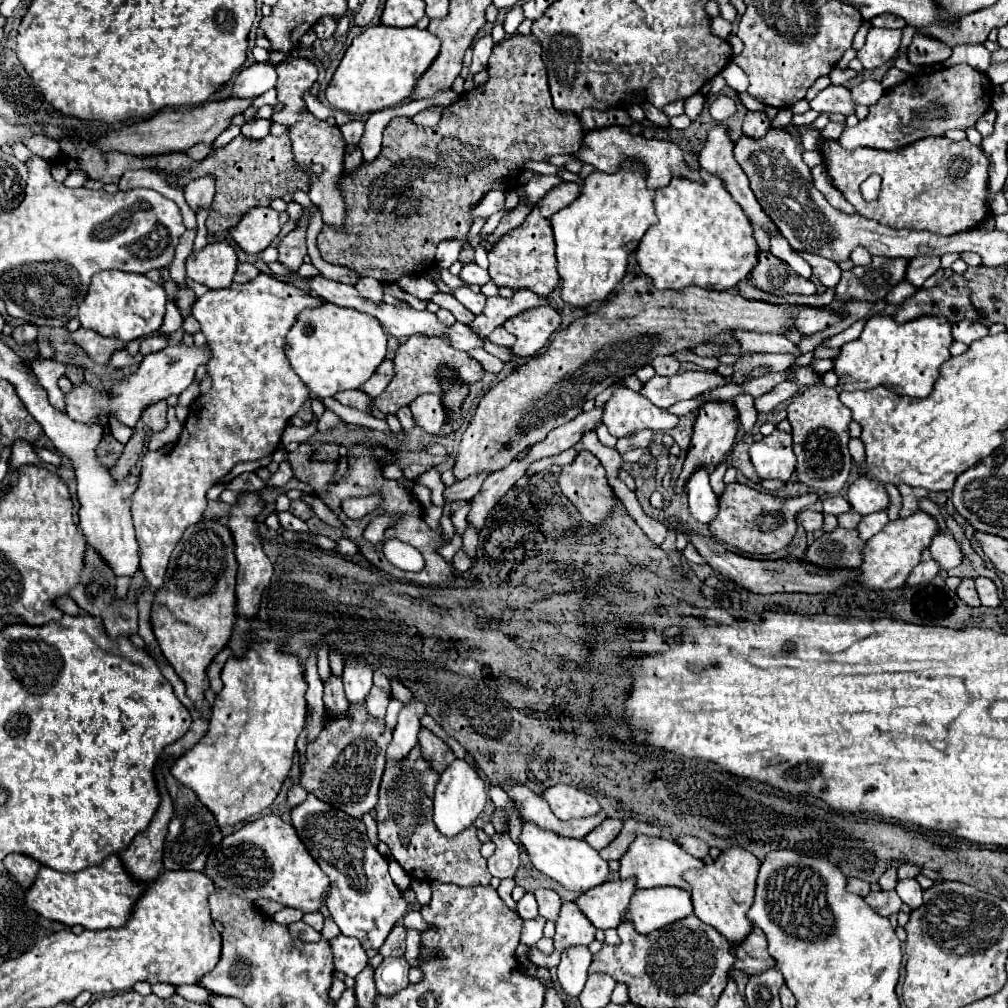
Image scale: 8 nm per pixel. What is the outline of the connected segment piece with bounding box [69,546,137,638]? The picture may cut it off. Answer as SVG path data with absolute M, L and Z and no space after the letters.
M87 546L85 556L83 556L83 570L79 576L79 584L75 588L71 588L71 598L79 604L79 608L87 614L99 616L101 620L105 620L105 628L109 632L111 638L117 636L129 636L131 632L137 632L137 608L135 608L135 596L125 596L125 598L117 598L115 596L115 574L111 572L111 568L107 566L107 562L97 554L95 548Z

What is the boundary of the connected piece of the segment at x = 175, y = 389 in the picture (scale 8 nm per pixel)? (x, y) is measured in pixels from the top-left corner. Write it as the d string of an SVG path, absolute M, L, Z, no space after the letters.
M187 344L167 346L159 352L147 354L145 360L139 364L137 372L133 372L129 378L115 382L107 394L101 394L97 388L89 386L87 382L83 382L81 386L73 386L71 392L65 394L65 410L73 420L85 422L85 424L101 424L103 430L107 426L103 422L103 416L107 416L107 418L115 416L117 422L121 422L129 428L135 428L135 424L139 422L145 408L149 408L151 404L155 404L159 400L169 398L171 394L179 396L191 384L195 370L201 364L207 364L209 358L211 358L209 346L205 346L205 348L187 346Z

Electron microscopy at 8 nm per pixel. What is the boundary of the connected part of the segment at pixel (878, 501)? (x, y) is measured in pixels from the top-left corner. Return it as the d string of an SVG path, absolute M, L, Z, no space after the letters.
M863 476L855 484L849 486L847 500L851 502L853 510L863 516L889 508L889 494L887 494L885 486L879 482L867 480Z

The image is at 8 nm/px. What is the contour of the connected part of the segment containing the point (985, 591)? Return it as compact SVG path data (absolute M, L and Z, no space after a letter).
M979 576L979 578L975 580L975 586L977 586L977 592L979 592L979 598L981 598L983 606L991 606L991 608L999 606L999 602L1001 602L1001 600L999 600L997 586L995 586L989 578Z

